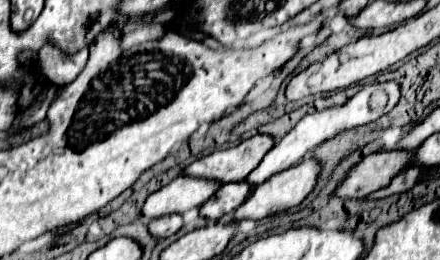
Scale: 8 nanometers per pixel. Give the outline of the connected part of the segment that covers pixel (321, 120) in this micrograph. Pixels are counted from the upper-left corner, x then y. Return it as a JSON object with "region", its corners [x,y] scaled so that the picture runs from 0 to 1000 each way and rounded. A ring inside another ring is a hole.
{"region":[[[902,312],[843,319],[843,327],[830,327],[811,365],[802,365],[798,381],[789,381],[789,396],[780,396],[780,404],[766,404],[766,412],[752,412],[752,419],[739,419],[739,427],[725,427],[725,435],[693,442],[693,450],[689,450],[689,458],[684,458],[684,465],[680,465],[639,542],[625,550],[625,565],[598,604],[598,619],[589,627],[589,642],[575,650],[575,658],[561,673],[561,696],[570,696],[570,712],[589,712],[589,704],[607,696],[616,673],[625,673],[625,665],[634,665],[634,658],[648,658],[652,642],[661,642],[661,635],[689,619],[693,604],[702,604],[707,581],[711,581],[720,558],[730,558],[730,550],[748,542],[748,535],[766,527],[770,512],[811,496],[811,488],[820,488],[820,481],[834,481],[834,473],[843,473],[843,465],[870,450],[875,435],[884,435],[884,427],[902,404],[907,373],[911,373],[911,350],[907,350],[907,319],[902,319]],[[893,319],[898,319],[898,327],[893,327]],[[857,342],[880,350],[884,388],[880,388],[875,419],[848,427],[848,419],[839,412],[839,373],[843,373],[843,358],[857,350]]]}

